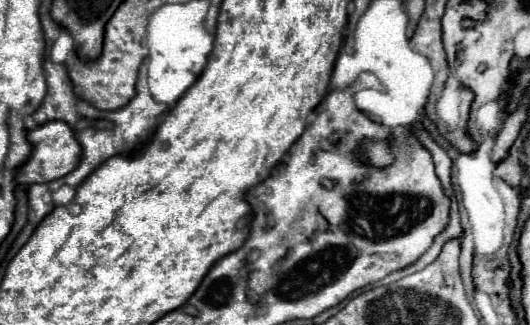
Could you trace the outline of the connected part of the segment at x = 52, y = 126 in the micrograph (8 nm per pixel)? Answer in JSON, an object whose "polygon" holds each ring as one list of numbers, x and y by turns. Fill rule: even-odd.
{"polygon":[[48,122,36,126,34,130,28,130,26,138,32,144,32,154,16,172,18,184,36,184,36,182,50,182,62,178,76,168,76,162,80,162,80,144,76,142,66,122]]}

